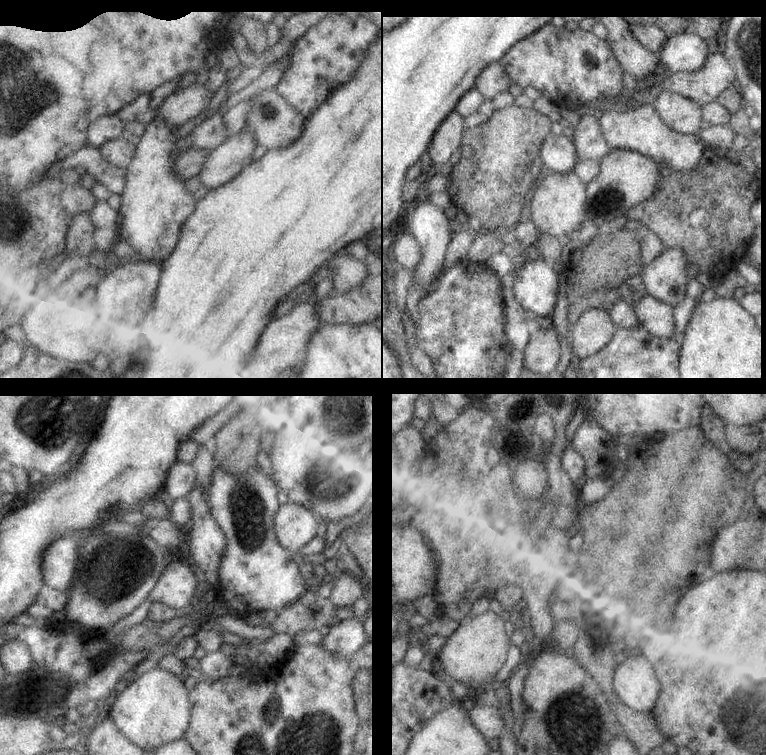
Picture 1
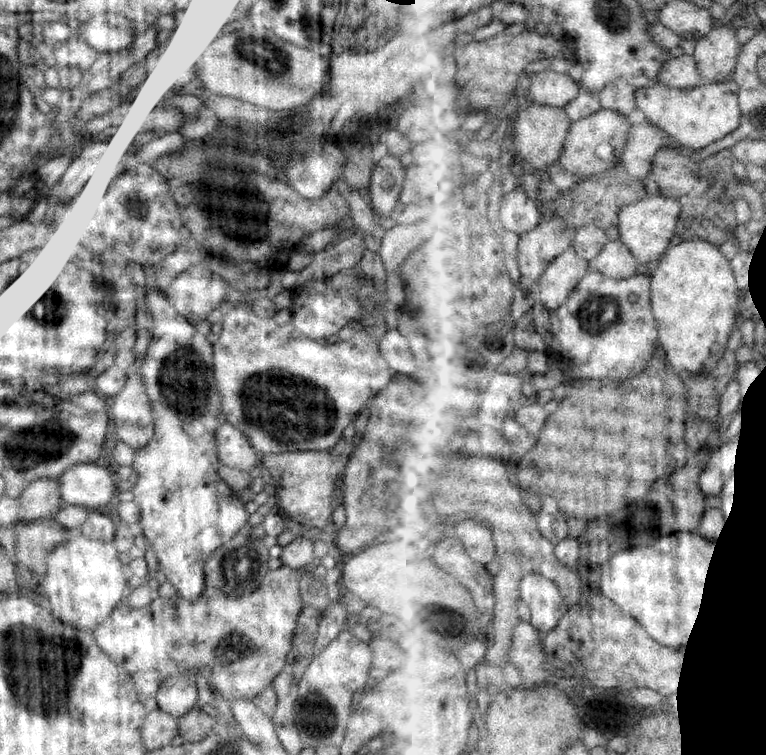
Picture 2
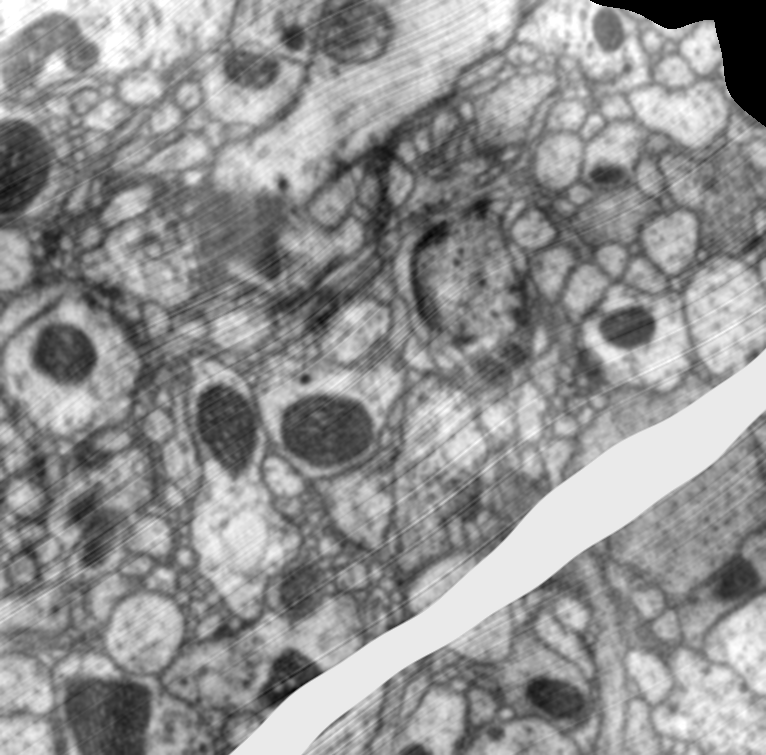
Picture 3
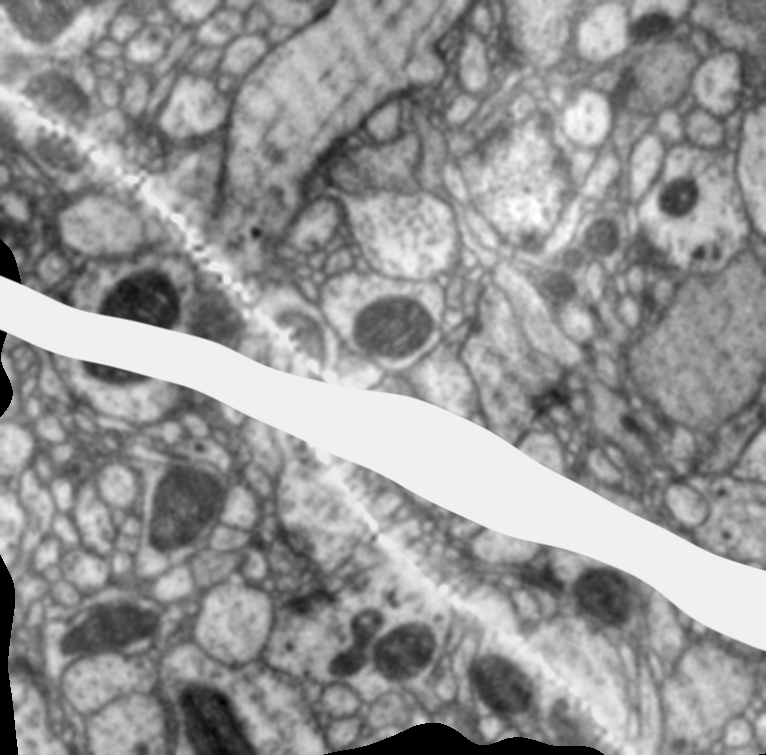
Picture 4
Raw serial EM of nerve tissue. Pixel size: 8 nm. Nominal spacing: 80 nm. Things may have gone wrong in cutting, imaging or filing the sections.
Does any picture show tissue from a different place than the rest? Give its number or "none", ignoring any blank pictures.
none

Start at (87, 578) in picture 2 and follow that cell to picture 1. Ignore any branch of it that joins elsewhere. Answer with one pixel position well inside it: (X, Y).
(156, 709)

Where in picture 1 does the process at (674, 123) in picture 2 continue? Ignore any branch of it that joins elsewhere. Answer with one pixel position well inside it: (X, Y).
(640, 129)

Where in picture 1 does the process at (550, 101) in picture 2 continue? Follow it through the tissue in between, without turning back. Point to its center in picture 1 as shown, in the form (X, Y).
(558, 154)

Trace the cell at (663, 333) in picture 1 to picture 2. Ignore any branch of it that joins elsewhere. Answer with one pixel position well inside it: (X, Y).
(614, 261)

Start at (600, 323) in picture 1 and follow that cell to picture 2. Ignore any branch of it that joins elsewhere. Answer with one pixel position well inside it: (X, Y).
(562, 274)

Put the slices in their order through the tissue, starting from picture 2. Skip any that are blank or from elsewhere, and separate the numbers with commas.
2, 3, 4, 1

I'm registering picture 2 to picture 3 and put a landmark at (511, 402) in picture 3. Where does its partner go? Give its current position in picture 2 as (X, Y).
(483, 388)

